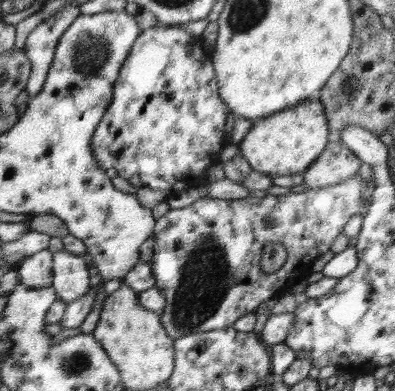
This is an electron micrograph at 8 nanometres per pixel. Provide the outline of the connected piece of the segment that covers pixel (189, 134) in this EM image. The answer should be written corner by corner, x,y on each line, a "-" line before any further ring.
159,25
154,27
149,27
143,30
143,35
139,36
139,39
135,40
135,43
132,45
132,48
129,50
129,55
127,59
123,62
121,67
121,72
119,73
118,81
115,83
114,87
114,97
111,100
111,107
107,109
107,115
103,115
103,123
99,123
99,135
95,135
95,159
99,159
99,163
103,163
103,169
109,169
113,167
113,169
117,170
118,176
123,177
123,179
127,179
131,185
135,186
135,189
141,189
141,187
149,187
149,189
160,189
164,191
167,195
167,198
170,198
174,194
181,193
181,191
200,191
204,184
207,182
206,171
214,165
219,160
219,155
221,150
224,148
223,143
223,131
225,131
225,123
227,123
227,107
225,107
225,103
220,98
220,95
217,95
217,81
215,81
215,75
213,75
213,65
211,65
211,61
209,61
209,57
205,55
205,51
203,51
203,47
201,47
201,43
199,43
199,37
195,37
195,35
191,35
185,28
182,28
179,25
169,26
169,25

